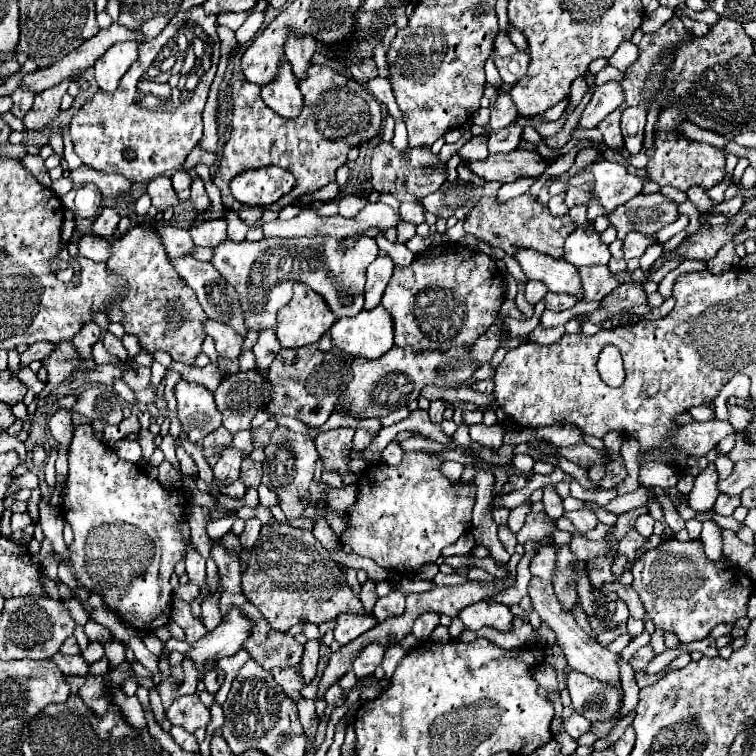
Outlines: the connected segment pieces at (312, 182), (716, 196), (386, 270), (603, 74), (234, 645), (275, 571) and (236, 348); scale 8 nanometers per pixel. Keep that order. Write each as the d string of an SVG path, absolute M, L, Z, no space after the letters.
M312 65L308 69L308 79L304 79L304 83L298 83L298 87L304 95L304 111L300 113L300 117L288 123L286 119L280 119L280 115L276 115L270 107L266 107L260 97L260 87L248 81L238 81L232 85L234 129L230 141L224 145L224 155L212 181L222 193L222 203L228 209L236 211L246 225L254 225L262 217L264 207L248 207L232 197L228 185L236 175L248 169L260 169L270 165L278 165L290 171L296 177L298 185L290 195L284 195L276 205L270 205L270 209L294 205L300 197L332 183L336 179L336 169L346 163L348 151L356 145L370 141L382 129L380 103L360 83L336 73L332 67Z
M726 177L722 183L718 183L714 189L708 189L708 195L710 195L710 199L714 201L714 203L722 203L724 201L724 191L728 189L728 185L730 185L732 181L730 181L730 177Z
M380 255L374 259L374 263L370 263L368 271L366 271L366 287L364 287L364 309L374 309L380 305L382 293L390 281L390 255Z
M606 67L606 69L602 69L602 71L596 75L596 85L602 85L602 83L612 81L612 79L622 81L622 79L624 79L624 73L618 71L618 69L614 69L614 67Z
M232 609L228 617L208 635L204 635L200 641L196 641L188 651L186 657L194 663L198 671L198 681L204 679L204 665L208 661L216 661L220 657L234 655L244 639L248 639L248 633L252 631L252 623L240 615L240 611Z
M290 523L262 527L242 571L240 587L244 597L260 609L268 625L276 631L288 631L298 623L320 625L342 613L364 611L360 599L348 587L344 573L330 553L314 539L312 531L292 527Z
M208 319L204 331L206 331L206 335L212 335L214 337L216 351L218 351L218 359L238 359L240 357L242 343L244 341L240 339L240 335L236 335L232 331L232 327Z

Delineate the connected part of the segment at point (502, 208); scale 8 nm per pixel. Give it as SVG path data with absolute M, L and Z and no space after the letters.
M530 193L510 199L506 203L498 203L496 195L480 197L476 207L464 219L464 231L490 243L492 247L502 249L506 255L516 255L518 249L534 249L538 253L546 253L554 259L564 255L564 239L576 229L578 225L568 217L554 217L548 211L548 205L540 205Z

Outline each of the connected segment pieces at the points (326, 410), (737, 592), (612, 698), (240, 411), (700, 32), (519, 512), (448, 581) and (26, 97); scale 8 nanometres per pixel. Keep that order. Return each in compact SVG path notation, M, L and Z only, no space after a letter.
M316 345L280 349L268 369L268 379L272 381L272 403L268 405L268 411L276 415L296 417L312 427L322 427L336 409L338 397L352 381L352 361L354 357L342 353L340 349L332 349L328 353L320 351Z
M678 539L664 541L652 551L646 551L632 567L634 575L634 591L638 593L644 609L646 609L646 619L654 621L656 629L662 633L674 633L680 643L692 643L708 637L708 633L718 625L718 623L734 623L736 619L746 615L746 605L748 599L754 591L754 583L750 577L746 577L738 569L726 569L718 573L714 563L704 555L704 547L700 541L688 541L682 543Z
M576 669L568 673L566 683L574 711L586 717L590 723L604 723L618 715L622 707L622 687L602 683Z
M240 371L230 375L230 379L224 379L224 385L218 387L214 399L224 417L222 425L230 433L250 429L250 421L262 405L262 391L264 377L258 371Z
M682 17L682 23L686 25L686 29L692 29L696 37L704 37L710 33L710 25L708 23L700 23L700 21L694 21L690 17Z
M526 499L522 505L518 505L516 509L512 509L512 511L510 511L508 527L510 527L510 531L512 531L512 533L518 533L518 531L520 531L520 527L524 525L526 515L530 513L530 507L532 507L532 501L530 501L530 499Z
M439 572L433 579L432 583L434 586L455 586L463 584L467 581L466 574L459 575L459 574L450 574L444 575Z
M18 87L18 89L12 93L12 101L14 101L14 105L12 105L10 113L12 113L14 117L18 117L18 119L24 119L26 111L28 111L28 109L32 107L32 103L34 103L34 95L32 95L28 89Z

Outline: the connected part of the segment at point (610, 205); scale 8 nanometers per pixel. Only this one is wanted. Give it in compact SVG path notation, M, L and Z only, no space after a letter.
M602 159L594 161L590 169L596 179L596 197L608 211L614 211L616 207L628 203L644 187L644 179L628 175L626 167L620 163Z

